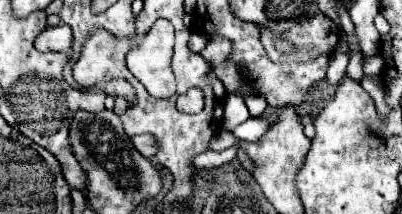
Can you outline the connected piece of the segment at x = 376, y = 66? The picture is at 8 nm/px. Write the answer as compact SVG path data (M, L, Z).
M374 56L372 60L368 60L364 64L364 74L366 76L376 76L376 74L382 72L382 68L384 68L384 58L382 56Z

